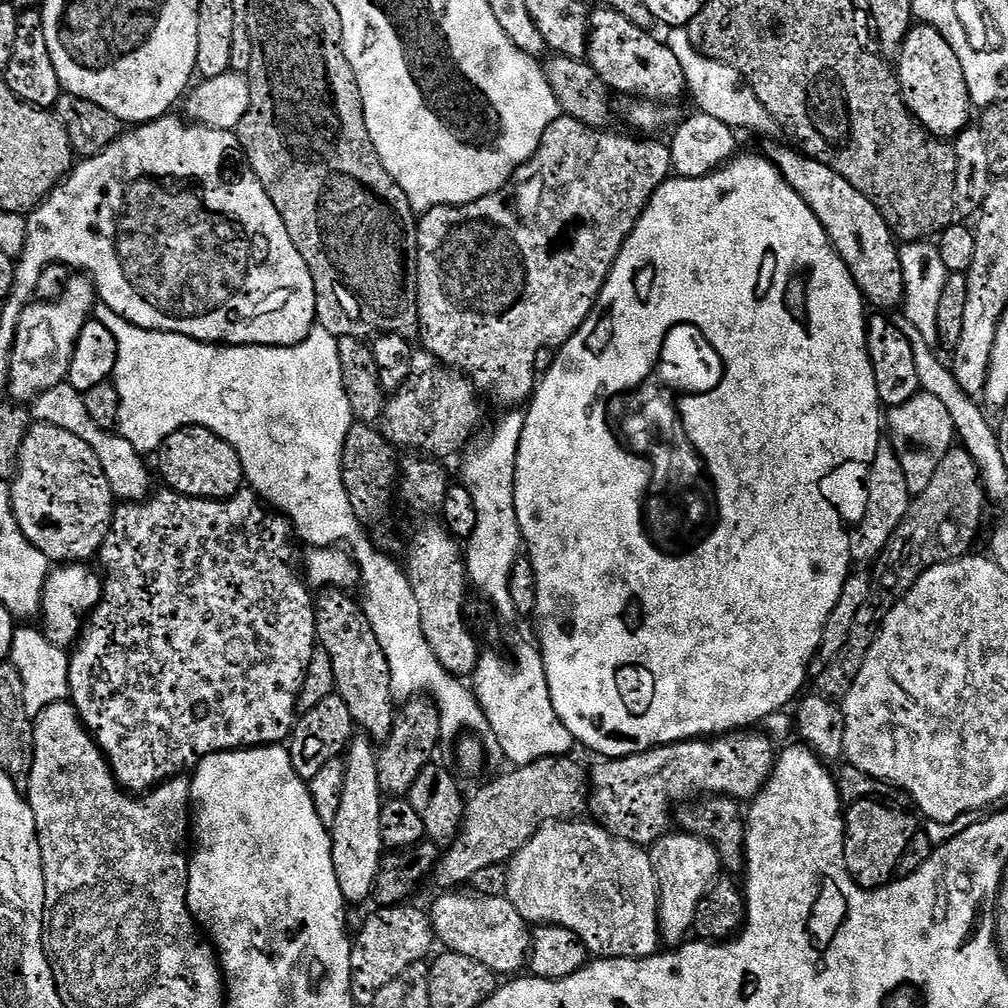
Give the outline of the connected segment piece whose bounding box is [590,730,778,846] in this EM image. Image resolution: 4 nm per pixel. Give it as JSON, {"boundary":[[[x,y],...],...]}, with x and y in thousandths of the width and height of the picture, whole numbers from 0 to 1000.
{"boundary":[[[731,724],[725,728],[710,728],[705,732],[691,732],[689,734],[676,734],[674,738],[659,738],[656,742],[646,742],[643,746],[638,746],[632,750],[619,750],[615,754],[600,753],[595,756],[591,763],[585,766],[585,806],[593,814],[595,820],[602,821],[608,830],[613,833],[620,833],[626,837],[634,837],[636,839],[646,839],[652,833],[664,828],[665,822],[669,817],[669,799],[672,796],[682,795],[682,790],[690,790],[689,792],[720,790],[725,791],[729,795],[742,796],[754,789],[758,784],[758,779],[762,777],[762,773],[766,770],[766,764],[770,761],[772,755],[772,746],[768,741],[767,735],[761,729],[750,727],[750,724]]]}

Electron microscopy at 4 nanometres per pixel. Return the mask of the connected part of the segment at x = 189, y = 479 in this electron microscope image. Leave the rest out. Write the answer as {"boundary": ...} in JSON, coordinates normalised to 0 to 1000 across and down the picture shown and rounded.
{"boundary":[[[185,424],[163,437],[156,449],[157,464],[170,487],[199,496],[223,496],[234,492],[243,479],[238,451],[207,425]]]}

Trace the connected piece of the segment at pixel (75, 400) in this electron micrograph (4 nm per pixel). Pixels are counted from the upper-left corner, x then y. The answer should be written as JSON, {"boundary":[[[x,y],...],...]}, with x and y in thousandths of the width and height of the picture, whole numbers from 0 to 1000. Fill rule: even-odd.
{"boundary":[[[67,379],[46,387],[31,398],[30,413],[33,418],[69,427],[69,431],[81,435],[81,438],[85,438],[85,442],[89,442],[89,446],[97,450],[97,458],[101,458],[105,478],[109,478],[109,486],[116,497],[142,498],[147,495],[152,484],[151,472],[143,461],[144,453],[136,448],[133,442],[129,442],[129,438],[125,438],[123,433],[114,428],[101,427],[97,419],[89,415],[89,407],[85,407],[85,399],[80,389],[71,385]]]}

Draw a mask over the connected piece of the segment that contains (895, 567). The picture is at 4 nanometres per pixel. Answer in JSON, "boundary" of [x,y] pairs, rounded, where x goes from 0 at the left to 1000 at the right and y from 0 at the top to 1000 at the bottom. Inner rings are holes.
{"boundary":[[[945,442],[938,454],[935,454],[931,466],[927,466],[923,482],[907,493],[899,514],[891,520],[891,525],[864,564],[863,593],[855,605],[851,605],[847,621],[843,621],[843,633],[837,646],[829,650],[825,659],[818,659],[815,669],[809,672],[809,686],[813,689],[836,692],[851,674],[859,657],[859,648],[871,633],[883,605],[891,601],[893,594],[909,580],[915,569],[919,569],[919,565],[951,555],[963,547],[960,528],[964,532],[971,530],[972,519],[976,516],[976,500],[978,491],[971,462],[955,442]]]}

